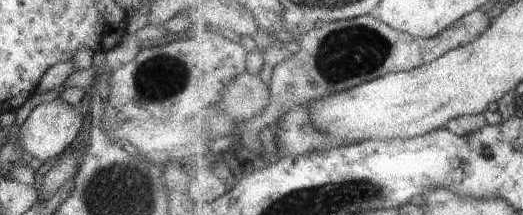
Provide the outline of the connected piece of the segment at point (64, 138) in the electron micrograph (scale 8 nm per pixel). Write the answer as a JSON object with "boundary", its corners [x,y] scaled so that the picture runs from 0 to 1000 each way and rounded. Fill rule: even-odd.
{"boundary":[[[117,451],[69,488],[38,595],[40,702],[50,702],[61,735],[71,735],[78,753],[98,735],[109,740],[128,684],[140,670],[155,600],[161,526],[149,488],[132,488]]]}

